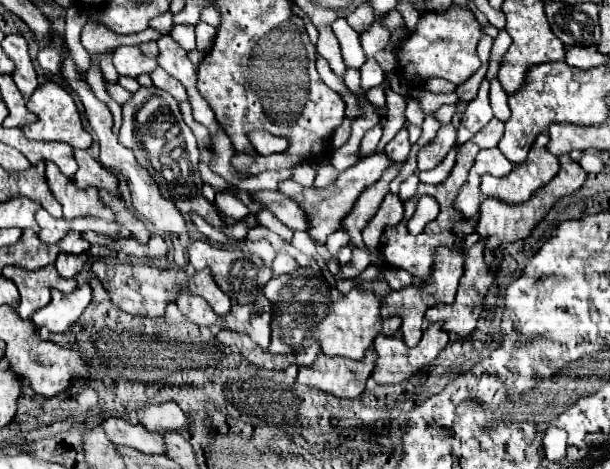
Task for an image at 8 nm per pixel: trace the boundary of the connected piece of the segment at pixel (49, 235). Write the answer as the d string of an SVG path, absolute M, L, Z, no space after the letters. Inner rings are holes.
M46 209L38 211L36 223L40 225L40 235L38 235L40 241L48 245L58 243L70 231L70 225L64 219L54 219Z

